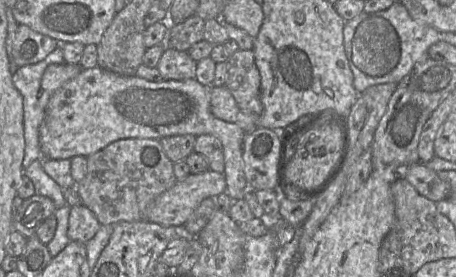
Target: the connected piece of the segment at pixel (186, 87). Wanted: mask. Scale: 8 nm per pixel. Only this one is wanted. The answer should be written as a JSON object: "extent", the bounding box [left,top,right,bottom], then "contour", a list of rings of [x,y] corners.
{"extent":[39,66,249,200],"contour":[[[99,66],[83,69],[50,97],[44,119],[39,126],[40,149],[44,159],[60,160],[71,159],[75,156],[88,157],[120,139],[150,138],[160,140],[178,135],[209,134],[217,137],[223,146],[226,193],[233,200],[239,200],[249,189],[243,161],[243,142],[246,132],[236,123],[226,122],[215,117],[211,112],[210,100],[211,86],[203,85],[196,79],[151,82],[137,76],[121,76]]]}

